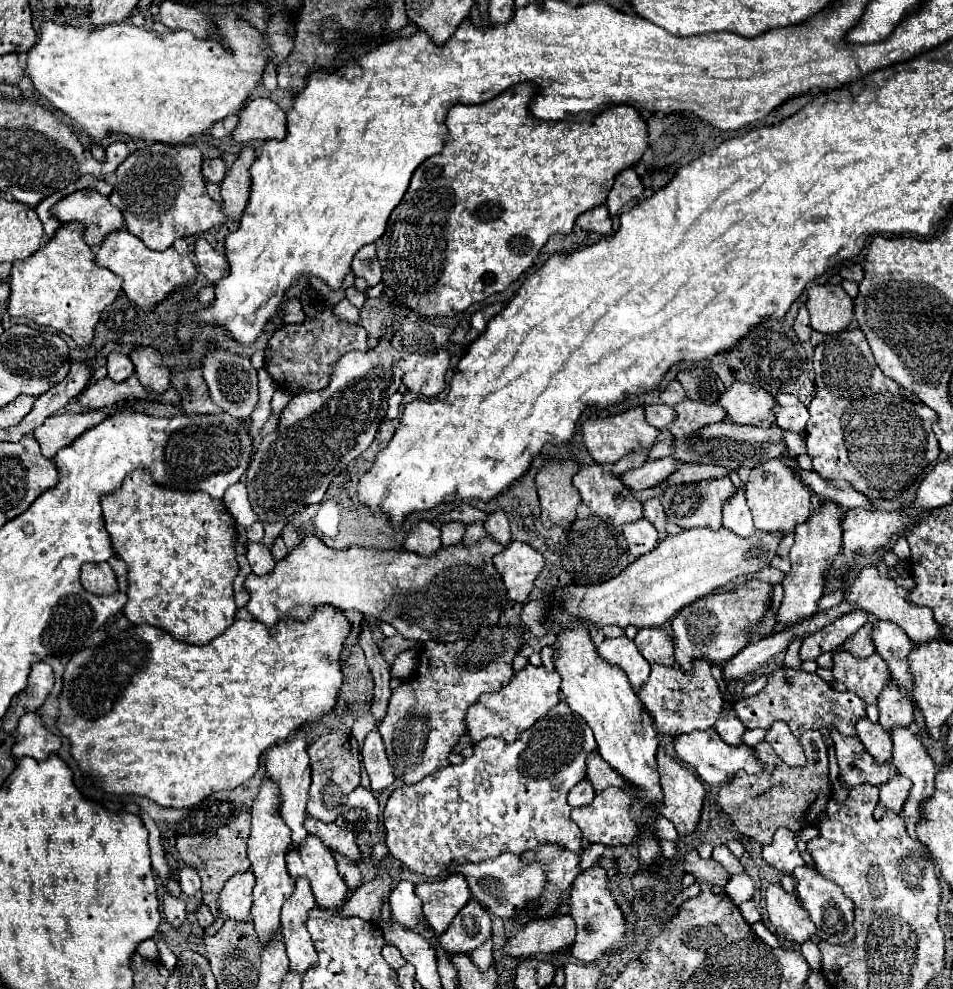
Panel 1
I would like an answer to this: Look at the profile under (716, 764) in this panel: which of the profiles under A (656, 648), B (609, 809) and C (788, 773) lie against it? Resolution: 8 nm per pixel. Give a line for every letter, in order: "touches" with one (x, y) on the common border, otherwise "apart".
A: apart
B: apart
C: touches (744, 770)

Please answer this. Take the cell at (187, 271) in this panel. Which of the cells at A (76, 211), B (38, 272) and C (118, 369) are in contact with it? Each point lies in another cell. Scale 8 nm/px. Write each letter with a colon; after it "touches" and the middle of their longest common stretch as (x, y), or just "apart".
A: touches (108, 236)
B: touches (108, 269)
C: apart

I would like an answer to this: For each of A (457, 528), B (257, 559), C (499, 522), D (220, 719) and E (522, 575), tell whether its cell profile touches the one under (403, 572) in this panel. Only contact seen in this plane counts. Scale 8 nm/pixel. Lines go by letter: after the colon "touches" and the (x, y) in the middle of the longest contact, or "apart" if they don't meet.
A: touches (452, 544)
B: touches (267, 573)
C: touches (495, 538)
D: touches (296, 618)
E: touches (499, 573)

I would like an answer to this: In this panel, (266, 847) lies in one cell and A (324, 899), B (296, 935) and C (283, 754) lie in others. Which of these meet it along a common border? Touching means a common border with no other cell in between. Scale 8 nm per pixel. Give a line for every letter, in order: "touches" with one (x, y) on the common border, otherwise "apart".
A: touches (286, 864)
B: touches (283, 903)
C: touches (279, 808)

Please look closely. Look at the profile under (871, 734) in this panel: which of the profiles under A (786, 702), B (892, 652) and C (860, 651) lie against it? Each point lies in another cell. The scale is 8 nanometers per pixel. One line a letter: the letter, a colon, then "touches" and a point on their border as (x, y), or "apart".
A: touches (856, 724)
B: apart
C: apart

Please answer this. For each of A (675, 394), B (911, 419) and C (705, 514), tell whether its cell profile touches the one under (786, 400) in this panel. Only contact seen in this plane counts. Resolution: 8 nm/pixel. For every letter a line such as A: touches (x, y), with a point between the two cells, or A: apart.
A: apart
B: touches (807, 421)
C: apart

